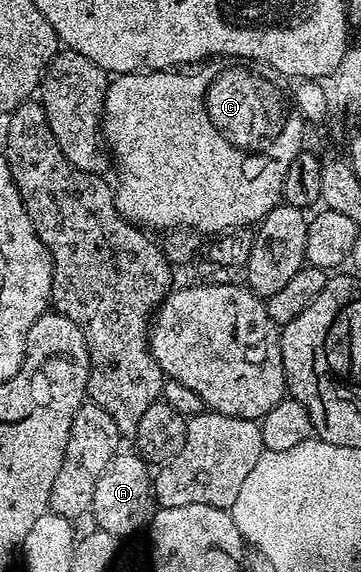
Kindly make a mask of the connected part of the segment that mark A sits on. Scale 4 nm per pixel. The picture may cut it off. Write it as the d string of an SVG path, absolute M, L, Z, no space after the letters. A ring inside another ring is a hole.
M116 453L97 480L89 513L98 529L128 536L134 530L142 531L153 514L153 478L150 473L147 475L149 466L138 453L123 453Z

